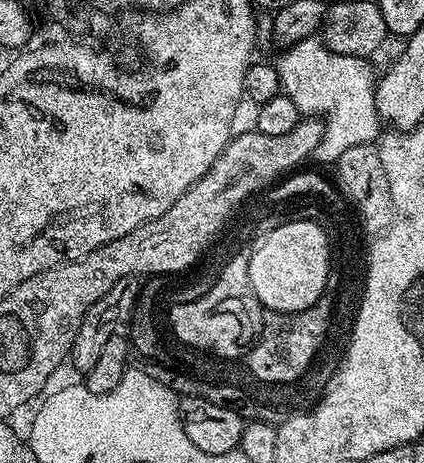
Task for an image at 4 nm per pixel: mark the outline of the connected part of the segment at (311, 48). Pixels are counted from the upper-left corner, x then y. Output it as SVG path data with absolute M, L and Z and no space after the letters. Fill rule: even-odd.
M318 37L300 41L294 47L285 48L281 54L276 60L281 90L303 116L324 117L316 159L330 165L340 153L352 149L352 145L374 143L379 138L380 120L374 96L376 74L366 59L332 53Z

